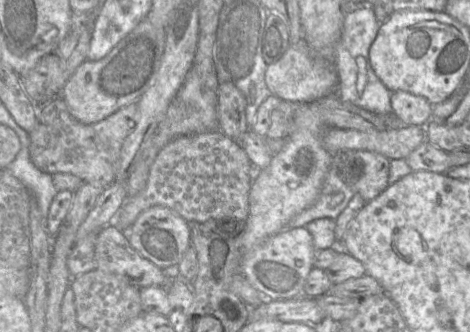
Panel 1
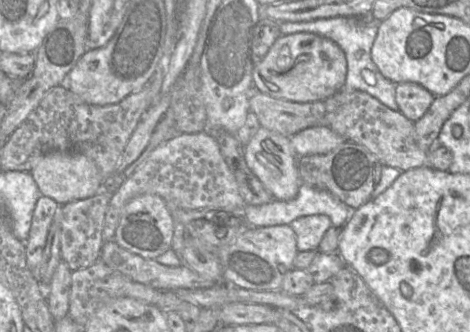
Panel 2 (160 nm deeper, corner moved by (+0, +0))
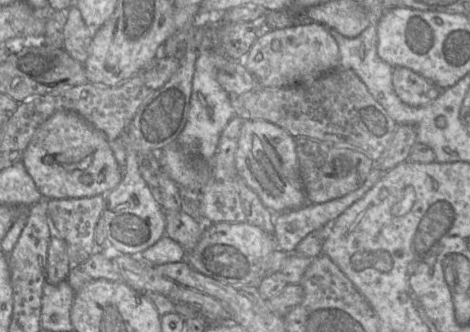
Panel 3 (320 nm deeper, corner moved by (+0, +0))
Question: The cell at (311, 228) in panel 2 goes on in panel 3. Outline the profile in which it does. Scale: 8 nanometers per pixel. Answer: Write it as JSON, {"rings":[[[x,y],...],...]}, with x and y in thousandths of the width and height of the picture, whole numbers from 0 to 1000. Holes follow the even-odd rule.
{"rings":[[[802,503],[785,518],[777,548],[755,575],[691,611],[647,620],[585,645],[583,714],[589,750],[626,762],[634,732],[655,705],[706,669],[753,608],[770,596],[815,527]]]}

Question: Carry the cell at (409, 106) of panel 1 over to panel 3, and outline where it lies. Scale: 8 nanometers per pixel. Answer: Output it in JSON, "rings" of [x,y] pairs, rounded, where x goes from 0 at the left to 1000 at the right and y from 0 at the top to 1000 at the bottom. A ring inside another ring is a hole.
{"rings":[[[836,202],[834,256],[849,298],[877,322],[926,301],[940,274],[913,241],[862,202]]]}

